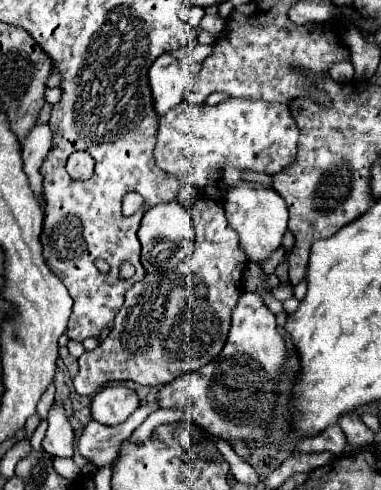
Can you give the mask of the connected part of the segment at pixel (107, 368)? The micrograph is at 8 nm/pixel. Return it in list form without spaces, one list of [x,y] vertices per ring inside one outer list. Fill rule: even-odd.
[[[202,195],[190,207],[190,213],[194,217],[196,227],[196,249],[176,269],[148,273],[142,281],[134,283],[126,291],[124,305],[120,307],[114,319],[110,335],[96,349],[82,353],[82,357],[78,359],[80,369],[78,375],[72,379],[78,395],[94,395],[94,387],[100,389],[108,381],[134,381],[148,387],[168,385],[180,375],[204,367],[222,351],[230,329],[230,313],[242,293],[240,285],[246,267],[246,257],[240,251],[238,235],[228,225],[228,219],[222,211],[222,201],[218,197]]]

